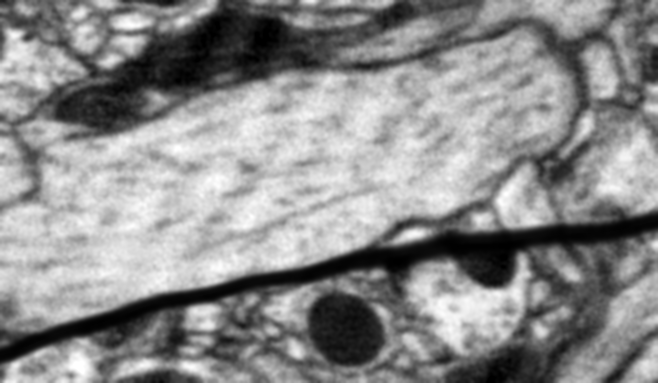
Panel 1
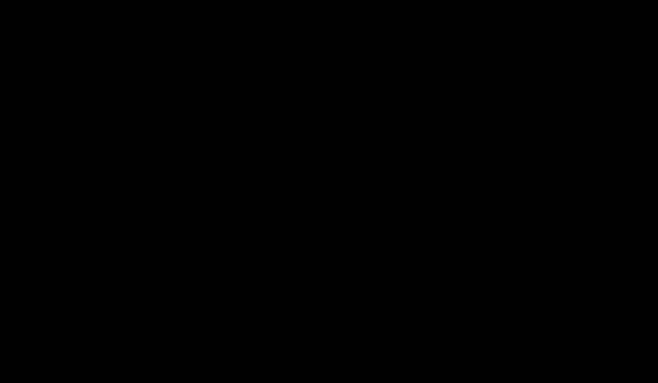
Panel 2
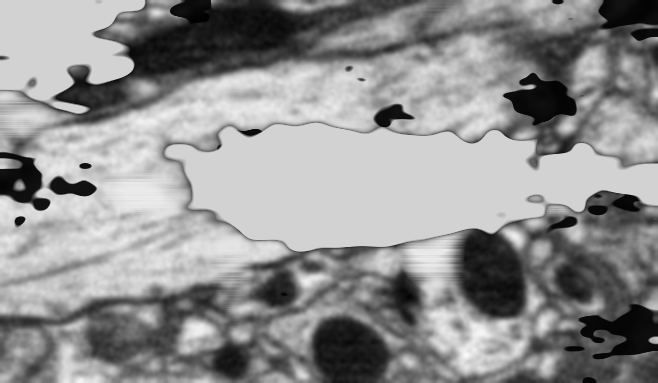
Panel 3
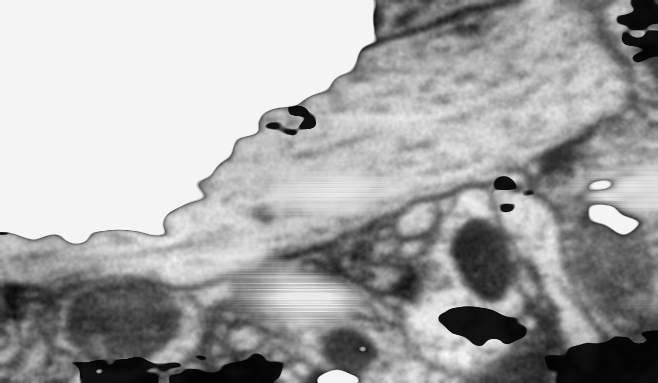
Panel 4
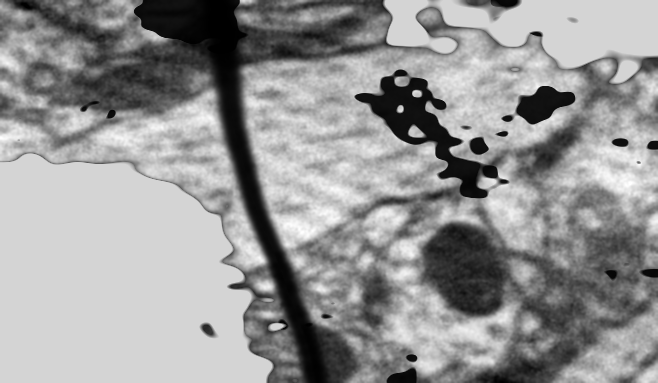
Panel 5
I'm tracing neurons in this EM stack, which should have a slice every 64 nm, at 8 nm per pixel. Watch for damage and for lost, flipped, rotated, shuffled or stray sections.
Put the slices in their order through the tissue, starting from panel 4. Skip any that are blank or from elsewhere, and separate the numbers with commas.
4, 5, 1, 3

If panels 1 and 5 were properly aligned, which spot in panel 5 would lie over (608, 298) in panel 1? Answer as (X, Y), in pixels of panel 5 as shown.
(608, 325)

